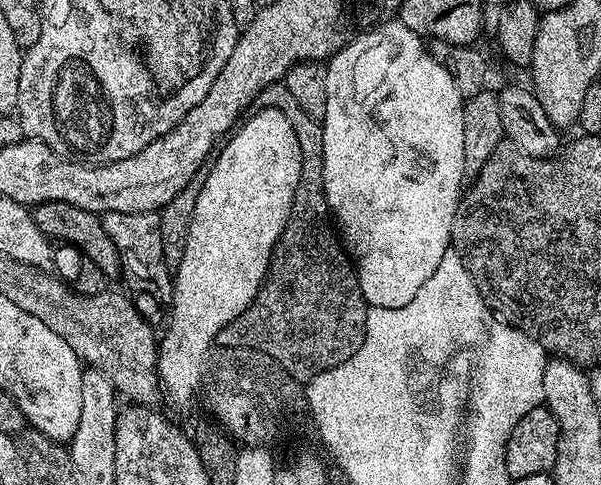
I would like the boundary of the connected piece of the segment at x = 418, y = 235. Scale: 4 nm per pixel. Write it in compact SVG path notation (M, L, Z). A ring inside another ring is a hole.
M387 21L377 27L371 27L357 35L351 43L344 45L326 63L326 80L328 81L328 109L324 109L324 117L320 120L324 135L324 193L330 200L330 214L336 221L344 225L346 239L350 239L350 247L354 255L358 255L360 269L358 284L370 307L380 309L400 309L400 305L408 305L420 293L420 289L436 273L436 265L440 265L440 257L451 250L450 234L452 221L458 208L458 201L464 191L464 113L462 104L464 97L456 89L448 69L440 65L430 56L427 44L419 39L412 29L408 29L397 21Z

